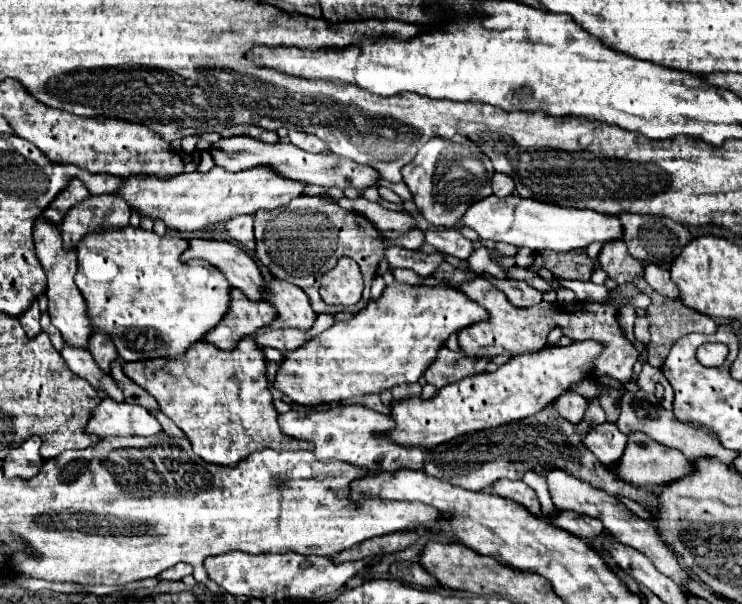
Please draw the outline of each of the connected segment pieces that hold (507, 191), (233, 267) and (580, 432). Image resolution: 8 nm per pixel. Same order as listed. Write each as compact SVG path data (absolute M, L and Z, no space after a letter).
M494 173L492 177L492 191L496 197L508 197L514 193L514 181L508 175Z
M192 239L188 251L186 251L182 257L184 257L184 261L200 257L200 259L204 259L204 261L216 265L216 267L224 273L224 277L226 277L228 281L232 281L232 287L240 289L240 291L242 291L246 297L250 297L252 301L262 301L262 299L266 297L268 283L264 281L258 263L256 263L242 247L238 247L238 245L234 245L234 243L228 243L228 241L208 241L208 239Z
M548 405L540 413L526 417L522 421L512 421L508 425L500 425L488 431L460 435L444 445L438 445L436 449L432 449L428 463L424 465L424 473L438 477L442 481L448 481L450 485L458 485L470 491L482 491L482 489L488 489L496 479L506 479L508 475L522 479L522 473L526 469L532 469L534 465L554 465L582 481L588 481L590 485L598 489L604 489L606 493L614 497L622 497L622 491L626 491L626 495L634 499L636 503L656 509L656 493L624 485L624 481L608 473L608 467L602 469L600 461L596 461L596 455L590 449L584 449L584 433L588 429L586 425L568 423L564 421L564 417L560 417L550 407L552 405Z

